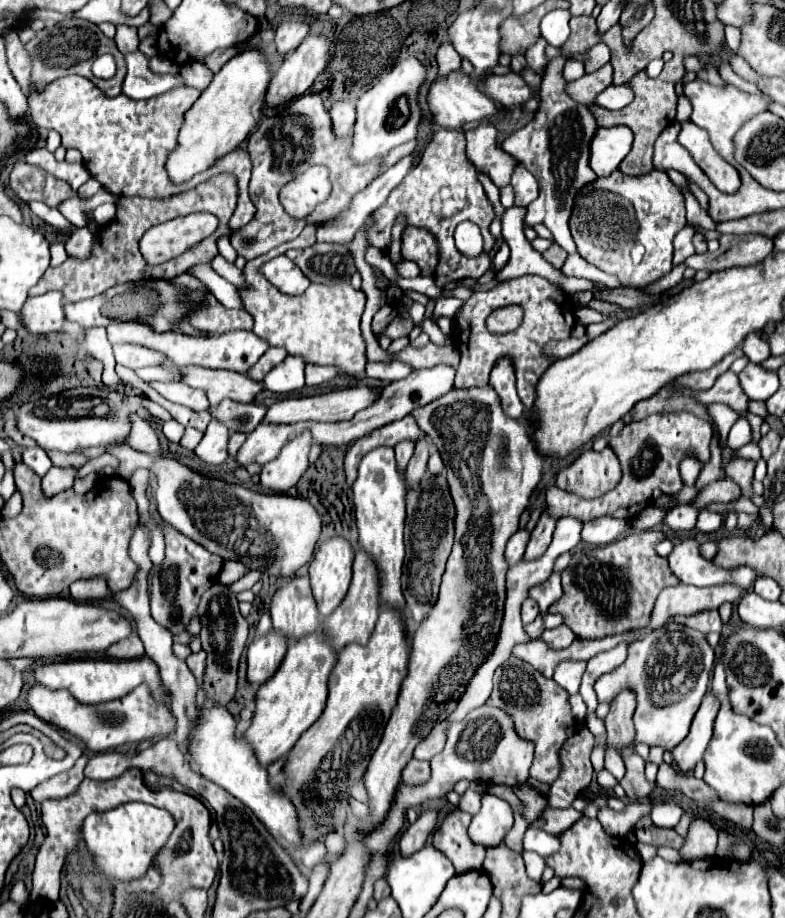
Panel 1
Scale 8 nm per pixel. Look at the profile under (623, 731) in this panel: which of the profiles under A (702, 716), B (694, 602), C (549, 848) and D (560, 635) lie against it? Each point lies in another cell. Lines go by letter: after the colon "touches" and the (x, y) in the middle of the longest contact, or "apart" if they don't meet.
A: apart
B: apart
C: apart
D: apart

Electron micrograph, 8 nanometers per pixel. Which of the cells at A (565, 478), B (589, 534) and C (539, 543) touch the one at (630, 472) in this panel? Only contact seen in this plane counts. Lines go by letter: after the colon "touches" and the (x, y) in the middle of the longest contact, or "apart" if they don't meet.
A: touches (600, 495)
B: touches (608, 516)
C: touches (550, 514)

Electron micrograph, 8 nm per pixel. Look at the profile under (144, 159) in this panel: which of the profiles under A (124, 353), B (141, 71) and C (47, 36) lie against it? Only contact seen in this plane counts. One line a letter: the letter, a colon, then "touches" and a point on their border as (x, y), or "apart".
A: apart
B: touches (151, 96)
C: touches (62, 77)

